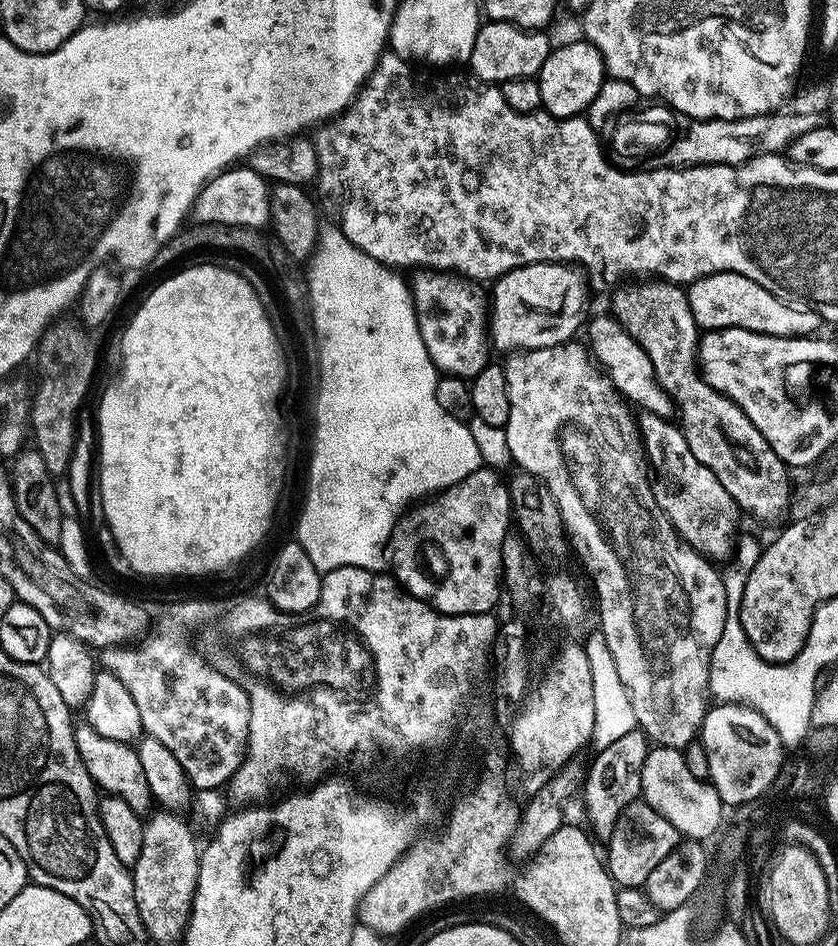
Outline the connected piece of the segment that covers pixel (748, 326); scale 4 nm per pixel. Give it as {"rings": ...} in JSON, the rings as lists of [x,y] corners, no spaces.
{"rings":[[[716,272],[698,279],[687,289],[691,313],[703,331],[736,328],[774,337],[808,338],[822,326],[820,316],[813,309],[801,308],[770,294],[753,279],[733,272]]]}

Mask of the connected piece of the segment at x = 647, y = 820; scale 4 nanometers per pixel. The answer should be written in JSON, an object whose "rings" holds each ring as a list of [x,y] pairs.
{"rings":[[[639,798],[630,802],[618,814],[613,832],[606,840],[606,867],[612,875],[613,884],[620,888],[643,889],[646,878],[650,878],[654,866],[658,866],[658,862],[662,862],[662,858],[666,858],[666,854],[670,854],[670,850],[674,850],[681,839],[674,826],[644,799]]]}

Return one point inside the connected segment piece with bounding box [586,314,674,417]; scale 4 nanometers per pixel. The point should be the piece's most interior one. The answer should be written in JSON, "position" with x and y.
{"position":[621,359]}

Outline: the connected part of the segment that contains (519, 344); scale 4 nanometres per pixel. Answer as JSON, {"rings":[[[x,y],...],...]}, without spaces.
{"rings":[[[557,262],[527,264],[499,277],[491,285],[492,296],[490,292],[491,347],[515,354],[569,343],[585,319],[584,284],[579,274],[575,267]]]}

